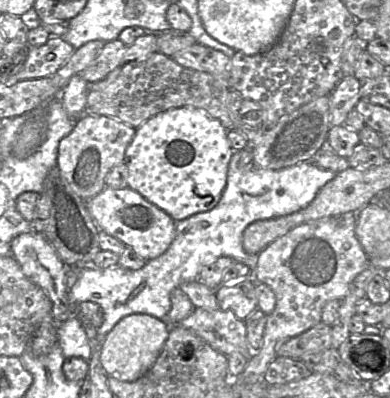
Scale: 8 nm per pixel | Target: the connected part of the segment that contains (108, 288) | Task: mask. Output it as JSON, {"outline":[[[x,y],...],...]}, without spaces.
{"outline":[[[234,151],[234,153],[231,157],[231,160],[229,162],[228,174],[227,174],[227,186],[226,186],[225,191],[223,192],[223,195],[222,195],[219,203],[217,204],[217,206],[214,207],[210,211],[197,213],[197,214],[192,215],[192,216],[190,216],[186,219],[183,219],[181,221],[176,221],[176,235],[175,235],[175,238],[172,241],[169,248],[162,255],[160,255],[157,258],[148,260],[146,262],[145,266],[142,267],[141,269],[138,269],[138,270],[126,269],[126,268],[122,268],[120,266],[114,266],[114,267],[105,268],[105,269],[96,268],[96,267],[93,267],[93,266],[85,266],[84,268],[81,269],[76,283],[69,290],[69,299],[74,303],[93,302],[93,303],[96,303],[96,304],[101,306],[101,308],[103,310],[103,313],[104,313],[104,321],[103,321],[103,324],[99,328],[97,328],[97,336],[98,336],[98,339],[100,341],[104,341],[104,338],[113,329],[113,327],[121,319],[123,319],[124,317],[126,317],[128,315],[148,314],[148,315],[154,316],[158,319],[166,320],[167,314],[168,314],[169,310],[171,309],[171,300],[170,300],[171,292],[174,289],[179,288],[179,286],[183,283],[198,280],[199,279],[199,274],[201,273],[202,269],[205,266],[207,266],[209,264],[212,264],[213,262],[215,262],[217,259],[219,259],[221,257],[231,257],[234,260],[236,260],[237,262],[246,264],[251,269],[251,276],[254,279],[254,272],[255,272],[255,269],[257,267],[259,255],[258,254],[253,254],[253,253],[248,253],[248,252],[245,251],[245,249],[243,247],[243,234],[244,234],[244,231],[246,230],[246,228],[251,223],[253,223],[255,221],[289,215],[289,214],[292,214],[294,212],[297,212],[297,211],[305,208],[306,206],[308,206],[315,199],[316,195],[322,189],[322,187],[324,187],[328,182],[333,180],[335,178],[335,176],[337,175],[336,172],[333,172],[333,171],[328,170],[328,169],[320,168],[320,167],[316,166],[315,164],[313,164],[311,162],[302,162],[302,163],[296,164],[294,166],[287,167],[287,168],[280,169],[280,170],[258,169],[258,168],[255,168],[255,167],[252,167],[249,170],[242,170],[242,169],[239,168],[239,161],[240,161],[240,157],[238,158],[238,155],[235,155],[235,151]]]}

